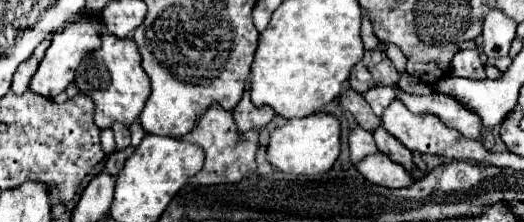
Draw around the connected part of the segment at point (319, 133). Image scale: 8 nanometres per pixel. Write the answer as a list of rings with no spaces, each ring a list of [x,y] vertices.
[[[311,114],[301,120],[287,120],[281,128],[271,132],[267,146],[267,160],[281,172],[293,174],[323,174],[331,170],[339,152],[341,152],[341,126],[339,120],[331,114]]]

